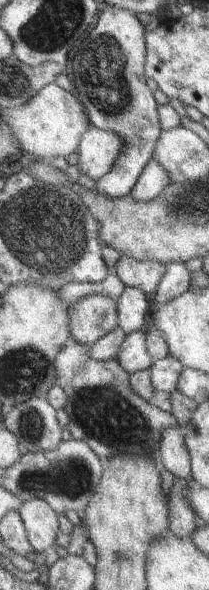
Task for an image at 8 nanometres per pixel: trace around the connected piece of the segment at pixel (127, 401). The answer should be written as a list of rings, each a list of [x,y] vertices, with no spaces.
[[[70,343],[54,357],[54,383],[67,396],[62,407],[68,415],[67,429],[71,438],[85,441],[103,462],[115,454],[159,457],[160,431],[177,426],[173,416],[141,399],[128,382],[129,374],[115,358],[95,361],[88,356],[89,346]]]

